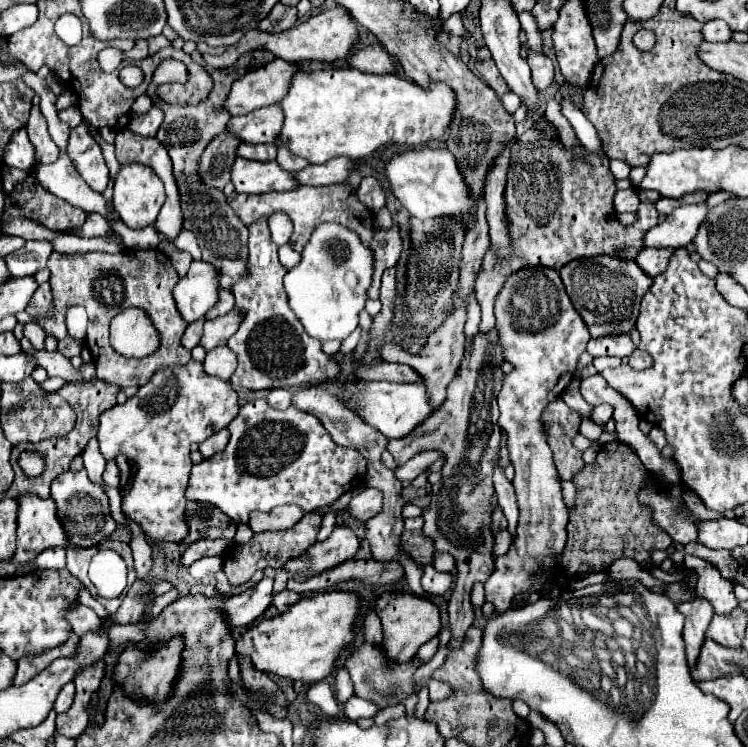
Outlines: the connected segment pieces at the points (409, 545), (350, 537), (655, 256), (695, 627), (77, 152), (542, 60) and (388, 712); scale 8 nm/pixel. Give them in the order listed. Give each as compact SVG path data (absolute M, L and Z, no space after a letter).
M404 530L402 532L402 546L406 552L410 552L410 556L420 562L420 564L434 564L434 556L436 556L436 548L432 538L428 538L422 530Z
M336 526L334 532L324 542L310 546L304 556L286 562L284 568L290 574L300 574L300 576L318 574L354 558L358 548L360 548L360 538L352 534L348 526Z
M644 248L638 256L636 256L636 264L650 276L656 278L660 272L666 270L666 264L672 256L672 250L666 248Z
M696 598L694 602L682 602L678 610L686 616L684 624L684 644L686 644L686 654L688 654L688 664L690 668L696 666L696 658L700 656L700 644L706 640L706 630L710 626L714 608L706 598Z
M80 122L76 128L70 130L66 150L68 150L68 156L74 162L76 170L84 178L84 182L88 182L88 186L92 190L104 192L110 184L108 166L104 162L102 148L90 134L86 122Z
M528 48L528 64L532 70L532 82L538 88L548 88L554 80L554 66L552 66L550 58L544 54L536 54Z
M397 704L396 706L387 706L373 717L374 723L381 726L386 724L388 720L398 719L401 716L405 716L405 707L403 704Z

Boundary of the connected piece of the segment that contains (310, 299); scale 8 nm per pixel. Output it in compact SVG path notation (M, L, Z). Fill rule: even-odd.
M322 222L320 226L316 226L312 238L304 246L300 264L290 268L288 274L284 276L288 304L312 338L318 338L320 342L344 340L358 326L358 314L360 310L364 310L364 304L368 300L368 288L372 286L372 274L374 274L374 254L362 244L360 236L348 230L346 226L340 226L338 222Z

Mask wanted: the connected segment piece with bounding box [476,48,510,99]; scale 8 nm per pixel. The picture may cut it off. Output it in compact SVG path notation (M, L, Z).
M482 48L482 50L478 52L476 70L478 70L478 74L482 76L482 80L498 94L498 98L501 99L504 94L510 92L505 80L502 78L500 72L498 72L498 68L496 68L496 64L494 64L488 48Z

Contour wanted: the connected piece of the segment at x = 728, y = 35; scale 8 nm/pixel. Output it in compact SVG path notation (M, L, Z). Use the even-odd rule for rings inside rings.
M712 20L704 24L702 32L704 32L706 42L730 42L732 40L732 30L728 28L726 22L720 22L720 20Z

